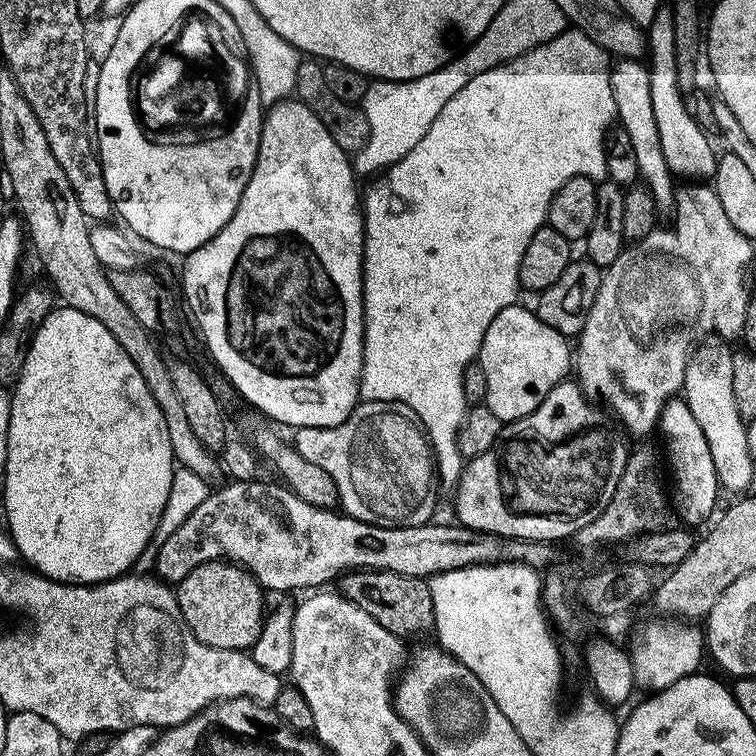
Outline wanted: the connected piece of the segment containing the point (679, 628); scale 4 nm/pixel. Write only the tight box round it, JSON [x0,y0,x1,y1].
[630,618,706,694]

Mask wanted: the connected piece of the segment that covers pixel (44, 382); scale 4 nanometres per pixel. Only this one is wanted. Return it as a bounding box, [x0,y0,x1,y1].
[2,306,178,585]

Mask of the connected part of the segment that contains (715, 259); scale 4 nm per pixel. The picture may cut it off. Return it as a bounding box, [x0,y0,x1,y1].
[574,187,753,437]

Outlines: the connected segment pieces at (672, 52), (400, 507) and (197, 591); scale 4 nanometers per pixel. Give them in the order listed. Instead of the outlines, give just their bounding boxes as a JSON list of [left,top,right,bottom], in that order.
[[646,6,719,182],[294,400,436,528],[176,561,266,652]]

